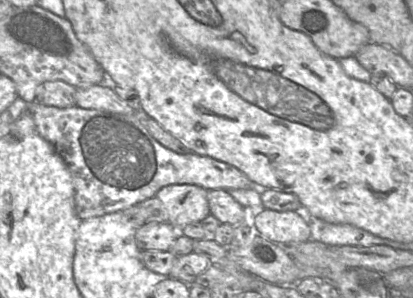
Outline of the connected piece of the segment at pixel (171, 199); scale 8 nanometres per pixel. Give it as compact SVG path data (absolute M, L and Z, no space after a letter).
M171 184L156 194L167 210L169 223L178 229L210 214L208 190L194 184Z

